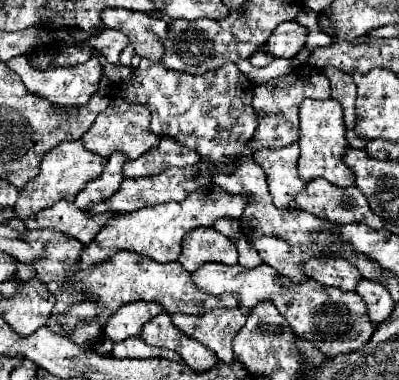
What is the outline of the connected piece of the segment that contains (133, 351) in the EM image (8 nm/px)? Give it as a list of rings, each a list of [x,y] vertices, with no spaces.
[[[129,337],[121,343],[117,343],[111,351],[113,357],[117,359],[125,359],[125,357],[165,357],[165,359],[173,359],[173,361],[181,361],[181,357],[169,349],[159,349],[153,345],[147,345],[141,337]]]

